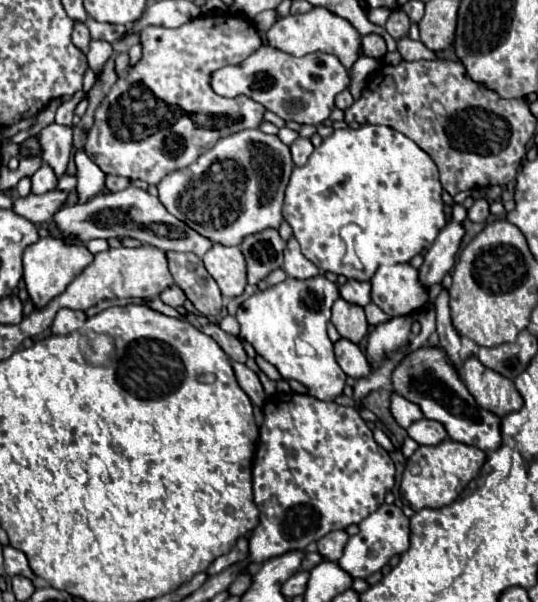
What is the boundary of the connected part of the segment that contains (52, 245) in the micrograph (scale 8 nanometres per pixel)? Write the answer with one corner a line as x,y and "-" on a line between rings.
46,236
46,238
40,238
38,242
30,244
24,250
24,282
26,282
26,290
28,290
34,306
36,308
42,308
54,296
62,294
62,290
66,290
66,286
78,274
82,274
82,270
92,260
94,260
94,254
84,244
68,244
62,238

